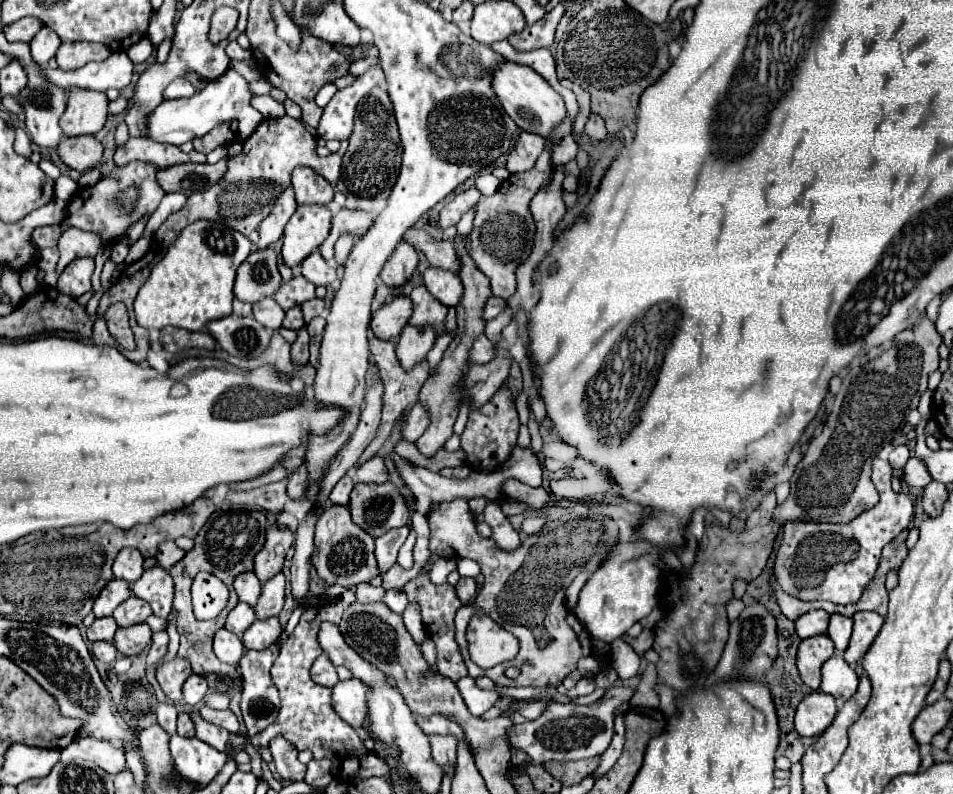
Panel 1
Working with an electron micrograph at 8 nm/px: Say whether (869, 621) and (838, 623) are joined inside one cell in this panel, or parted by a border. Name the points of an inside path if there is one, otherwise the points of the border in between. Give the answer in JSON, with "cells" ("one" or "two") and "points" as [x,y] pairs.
{"cells":"two","points":[[844,652],[847,649],[847,646],[849,645],[852,636],[852,627],[854,624],[852,617]]}

